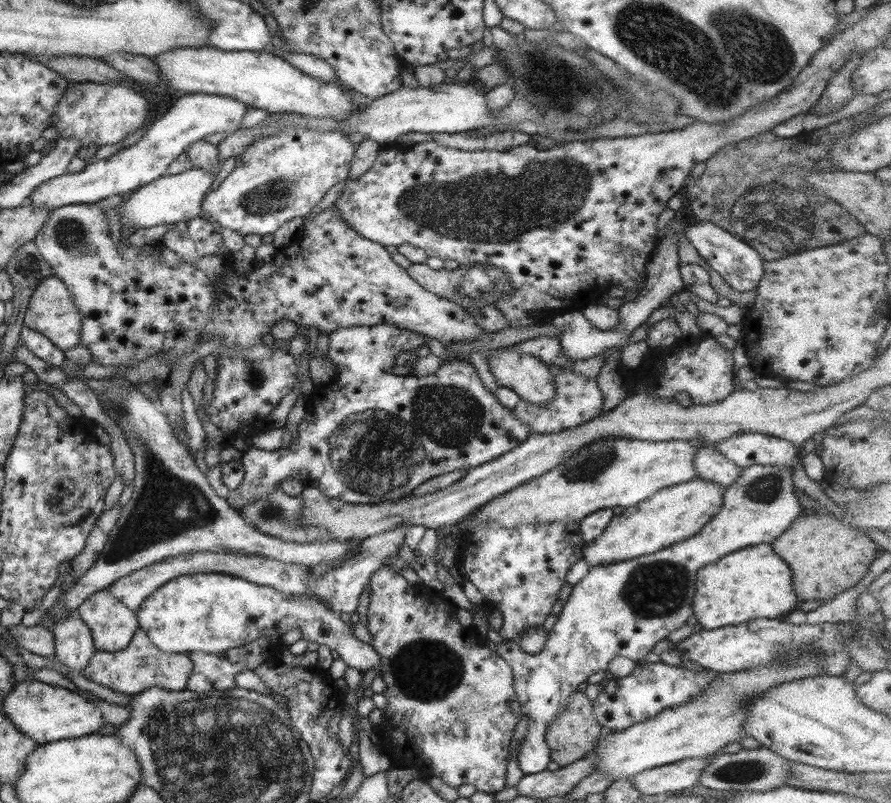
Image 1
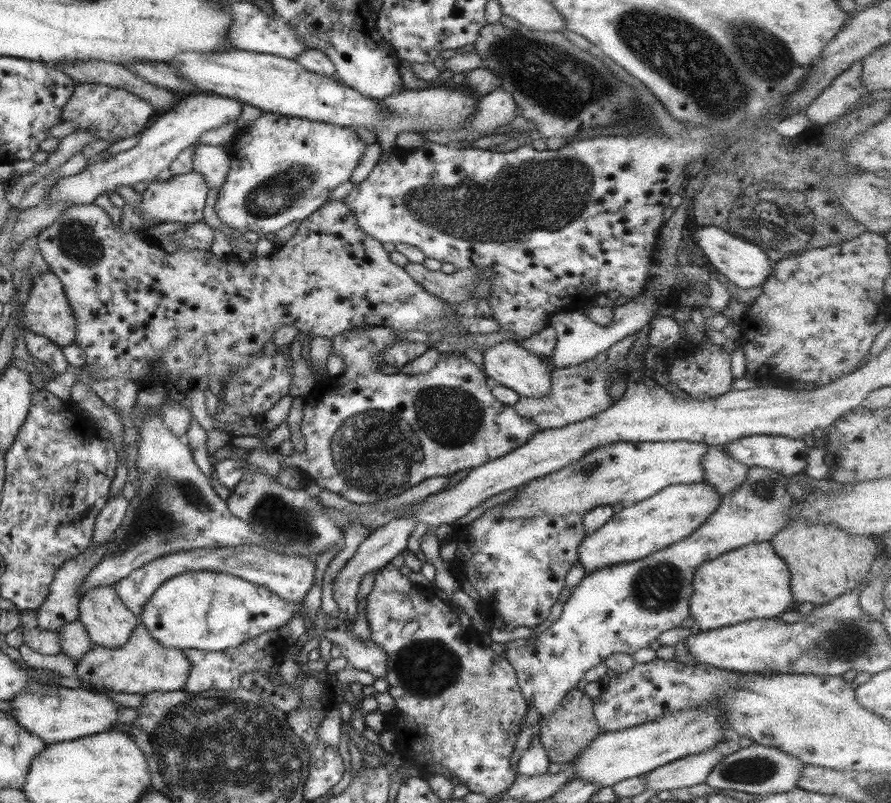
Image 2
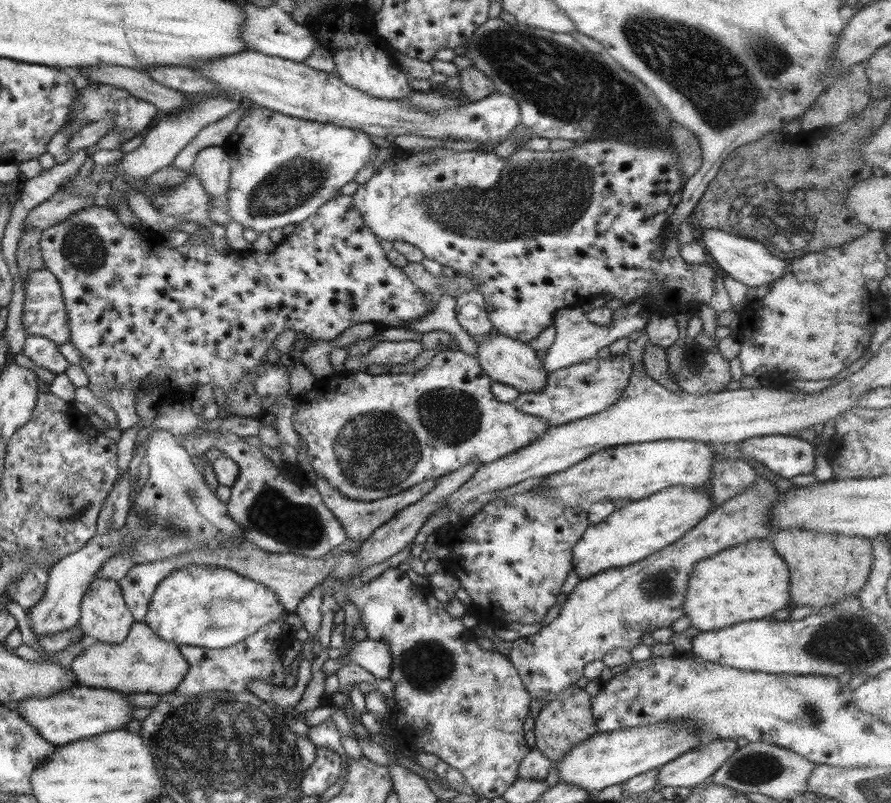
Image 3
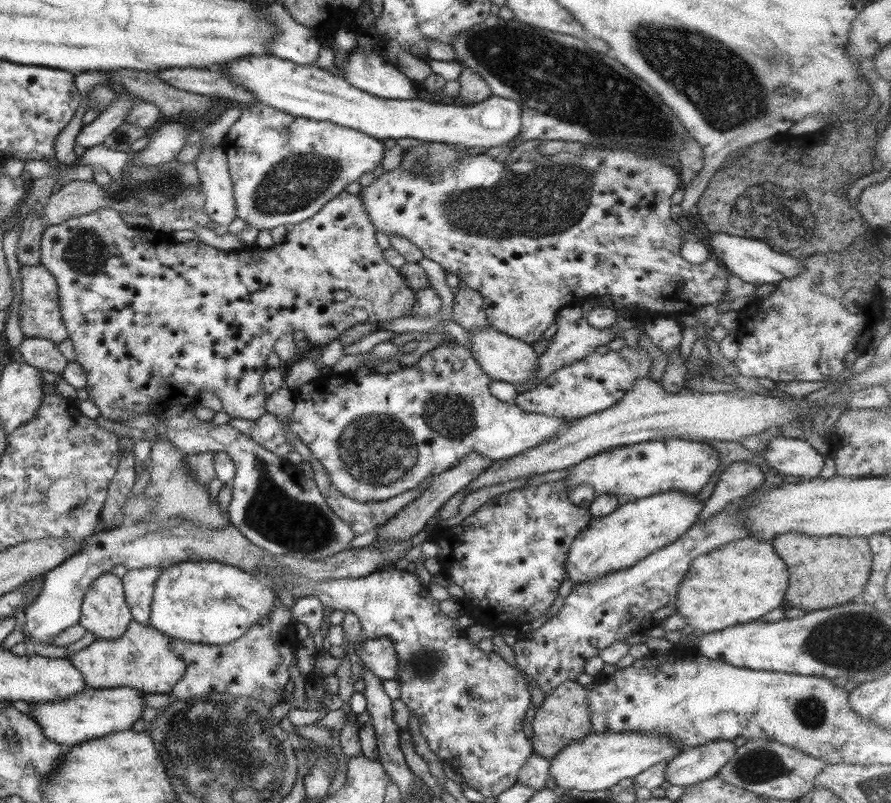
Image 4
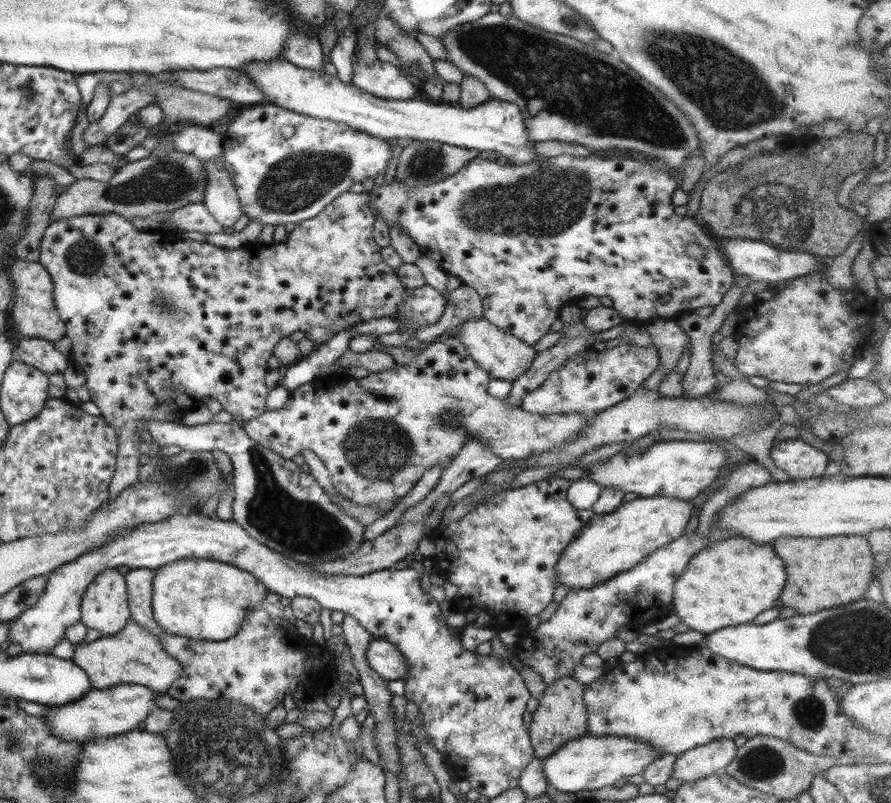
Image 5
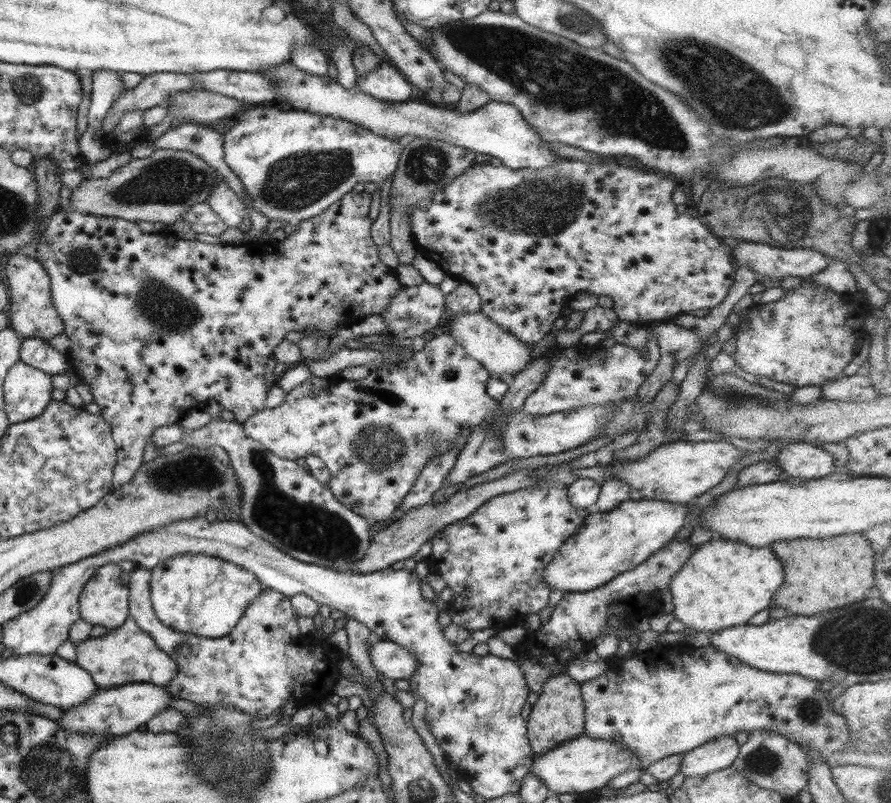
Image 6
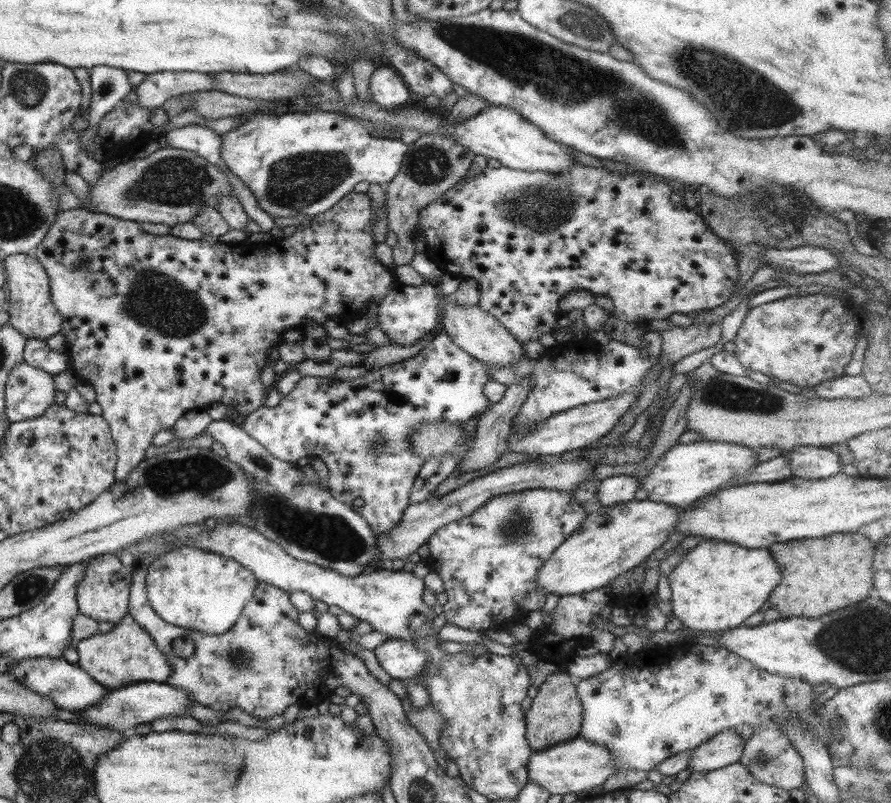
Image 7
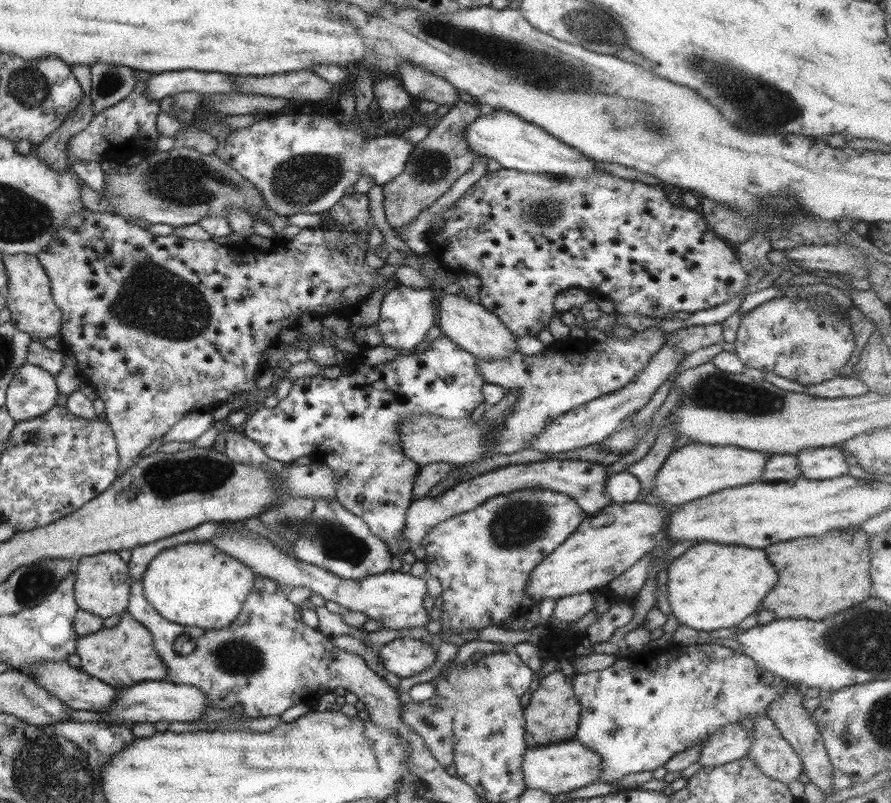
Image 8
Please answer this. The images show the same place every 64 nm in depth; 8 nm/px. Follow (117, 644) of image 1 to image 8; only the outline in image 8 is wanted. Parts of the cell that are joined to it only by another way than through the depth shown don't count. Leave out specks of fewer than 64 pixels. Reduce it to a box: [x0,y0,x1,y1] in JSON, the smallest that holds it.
[73,552,132,619]

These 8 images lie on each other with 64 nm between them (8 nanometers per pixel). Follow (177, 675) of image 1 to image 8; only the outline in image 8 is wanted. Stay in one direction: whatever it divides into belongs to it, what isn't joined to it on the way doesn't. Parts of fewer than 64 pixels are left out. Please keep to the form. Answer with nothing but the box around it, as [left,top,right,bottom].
[75,612,166,689]

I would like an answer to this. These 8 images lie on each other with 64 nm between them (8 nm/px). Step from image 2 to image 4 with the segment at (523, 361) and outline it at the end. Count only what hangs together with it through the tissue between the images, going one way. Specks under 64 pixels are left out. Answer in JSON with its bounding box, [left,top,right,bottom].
[469,325,538,387]

